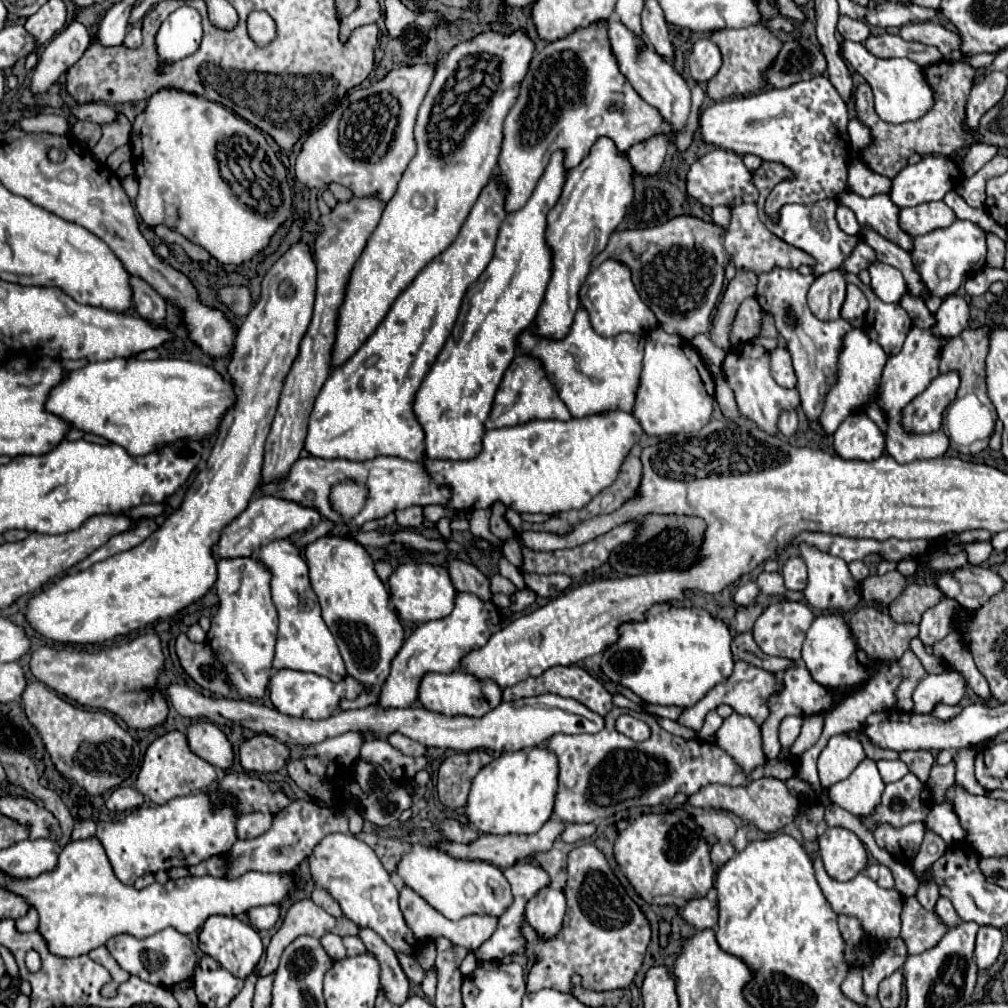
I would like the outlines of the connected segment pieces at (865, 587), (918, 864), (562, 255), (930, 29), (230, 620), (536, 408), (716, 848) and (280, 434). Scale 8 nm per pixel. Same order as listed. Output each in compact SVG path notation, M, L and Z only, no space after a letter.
M888 571L882 577L870 575L860 583L860 595L866 603L882 601L884 605L890 605L890 601L894 601L894 597L898 597L898 593L902 593L908 583L910 579L900 575L898 571Z
M926 831L926 837L920 845L920 851L916 853L914 861L910 863L912 873L918 877L918 873L926 873L926 869L930 869L930 865L934 865L934 861L938 861L938 857L942 857L942 853L946 853L948 845L932 831Z
M600 137L590 153L576 165L566 179L556 207L548 215L548 245L554 251L552 279L546 289L544 303L536 315L536 333L562 339L570 331L574 313L580 307L578 291L590 271L592 259L606 247L608 237L620 225L634 197L634 167L626 153L620 153L610 137Z
M932 21L904 25L900 31L900 37L904 41L918 41L924 45L934 45L944 57L948 57L954 49L960 49L962 45L962 39L958 37L958 33L948 31L940 23L932 23Z
M234 557L218 561L218 599L220 609L212 617L212 627L208 633L208 643L216 653L230 653L230 663L226 661L226 671L230 685L240 697L262 697L270 681L270 669L274 659L276 627L278 615L270 597L272 573L254 557Z
M516 355L512 365L506 369L504 379L498 387L498 393L494 397L492 413L486 421L486 429L498 429L498 427L512 427L520 425L532 419L560 419L568 421L572 415L566 409L566 405L560 401L554 385L548 381L542 363L528 355Z
M714 843L712 845L712 863L716 869L720 869L732 855L734 855L734 847L728 843Z
M370 195L370 197L352 197L350 201L338 201L336 207L330 209L328 215L320 215L324 233L316 237L314 241L314 261L318 269L314 315L300 343L300 353L294 359L292 369L284 381L284 389L280 393L278 411L276 411L276 417L274 417L274 423L272 423L268 441L266 441L266 455L264 455L264 467L262 467L264 481L282 479L290 471L292 463L300 457L300 451L304 449L306 427L308 427L308 417L310 417L314 399L330 373L338 309L346 295L346 283L348 283L354 263L358 261L360 253L366 247L370 233L376 229L382 217L382 211L384 211L384 201Z

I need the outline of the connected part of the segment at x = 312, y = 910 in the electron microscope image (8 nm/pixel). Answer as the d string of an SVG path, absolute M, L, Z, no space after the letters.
M302 899L290 905L286 911L286 917L280 925L280 929L272 935L270 945L266 947L266 963L262 971L258 973L260 977L270 975L280 961L282 951L300 935L310 935L310 937L322 937L326 933L336 933L340 937L344 935L358 935L356 923L352 923L346 917L332 917L326 913L322 907L318 907L312 899Z

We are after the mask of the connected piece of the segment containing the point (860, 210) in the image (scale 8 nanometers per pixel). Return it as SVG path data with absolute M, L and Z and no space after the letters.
M846 191L838 195L838 203L850 207L862 227L870 227L888 241L894 241L906 251L912 251L914 239L900 229L898 225L900 209L890 201L888 195L874 195L864 199L852 191Z

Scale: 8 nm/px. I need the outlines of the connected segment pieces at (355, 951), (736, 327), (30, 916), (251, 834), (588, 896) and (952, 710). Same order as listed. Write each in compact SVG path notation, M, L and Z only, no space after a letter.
M344 937L344 947L348 949L348 957L360 955L360 953L366 951L366 947L360 941L360 937Z
M754 297L746 299L740 309L738 309L738 315L734 319L734 325L732 325L732 333L730 333L730 339L734 345L740 345L740 343L746 343L750 341L752 337L756 337L760 333L760 323L762 323L762 307L758 305L758 301Z
M30 909L24 917L16 919L16 929L22 931L22 933L30 933L30 931L36 931L38 929L38 913L34 909Z
M244 813L238 819L238 839L254 839L270 829L270 813Z
M582 845L576 847L570 853L568 859L568 883L564 887L566 899L568 899L568 909L566 917L562 921L562 929L558 931L556 937L550 939L550 943L544 943L538 933L534 933L534 927L528 923L522 925L520 933L526 939L526 951L534 953L538 961L532 965L526 981L526 991L534 993L540 989L556 989L562 993L572 993L572 975L578 973L582 977L582 987L592 989L592 991L612 991L612 989L624 989L634 981L634 975L642 967L646 947L650 943L650 923L640 911L640 907L630 899L630 895L624 891L616 875L612 873L606 857L602 851L598 851L594 845Z
M934 705L934 709L930 711L930 715L934 715L936 719L950 719L954 715L958 715L962 711L960 705L956 707L950 707L950 705Z

